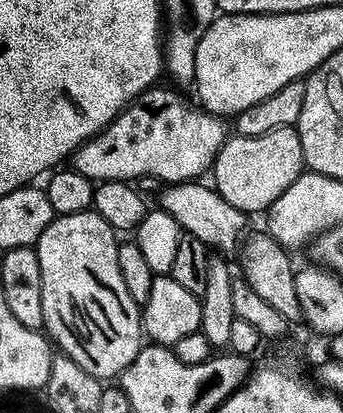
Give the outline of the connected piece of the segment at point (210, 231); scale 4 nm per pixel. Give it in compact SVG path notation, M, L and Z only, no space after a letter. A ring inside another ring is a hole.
M188 181L172 183L162 189L163 196L160 197L158 206L168 211L173 221L177 221L180 232L197 237L202 243L206 243L208 248L214 248L224 257L231 257L234 251L236 254L240 250L241 240L248 230L246 229L248 216L233 205L229 205L229 201L219 196L214 186L207 184L206 187L203 181Z

